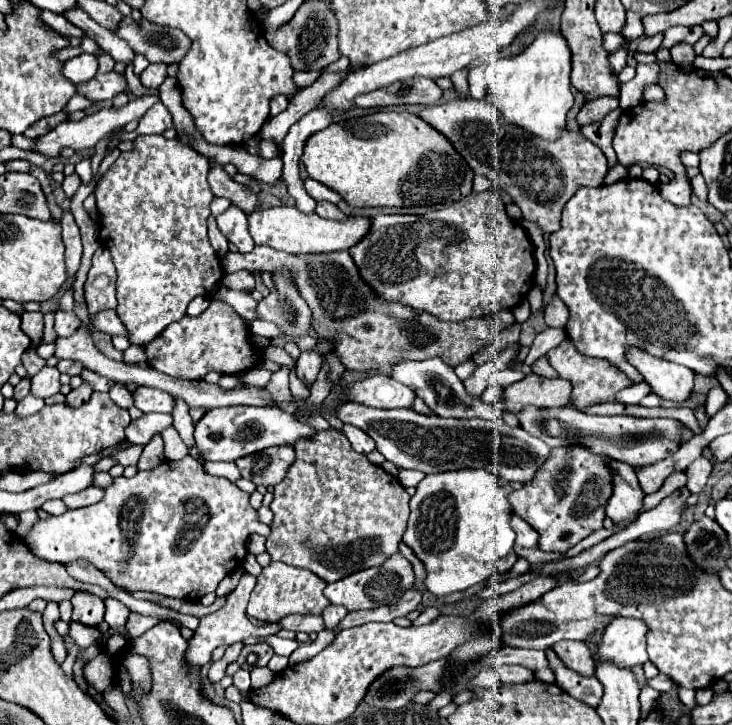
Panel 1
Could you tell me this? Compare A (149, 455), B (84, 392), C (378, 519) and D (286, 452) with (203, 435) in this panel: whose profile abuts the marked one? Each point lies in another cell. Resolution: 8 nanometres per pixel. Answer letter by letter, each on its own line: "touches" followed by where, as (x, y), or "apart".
A: apart
B: apart
C: touches (304, 438)
D: touches (266, 448)

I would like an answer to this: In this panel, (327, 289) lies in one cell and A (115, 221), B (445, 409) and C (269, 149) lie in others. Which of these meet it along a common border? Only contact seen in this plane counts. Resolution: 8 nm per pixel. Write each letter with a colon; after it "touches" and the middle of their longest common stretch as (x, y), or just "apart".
A: touches (222, 266)
B: touches (421, 359)
C: apart

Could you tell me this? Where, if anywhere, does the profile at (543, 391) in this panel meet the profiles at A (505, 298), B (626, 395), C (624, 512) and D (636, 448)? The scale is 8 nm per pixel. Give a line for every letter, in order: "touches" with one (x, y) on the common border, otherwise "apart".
A: apart
B: apart
C: apart
D: touches (543, 407)

